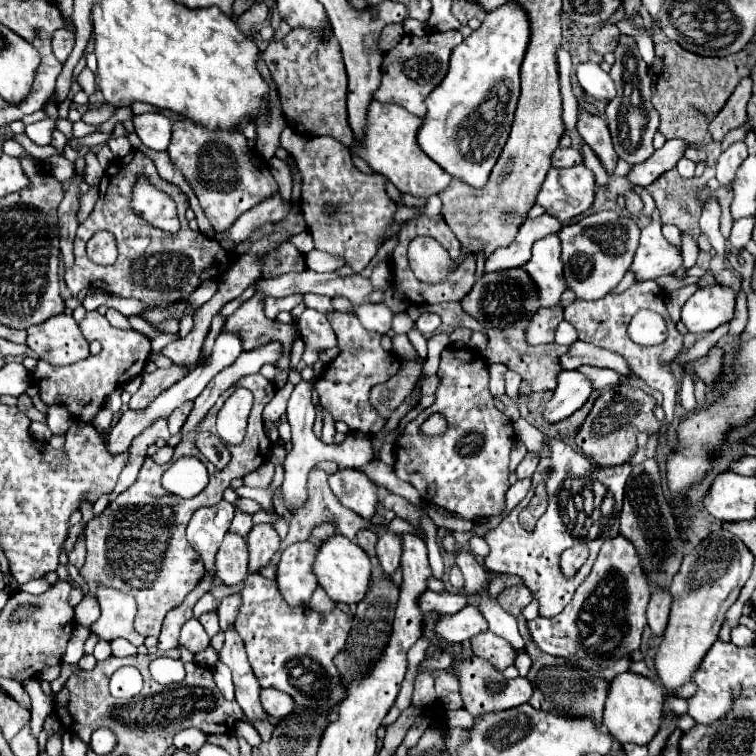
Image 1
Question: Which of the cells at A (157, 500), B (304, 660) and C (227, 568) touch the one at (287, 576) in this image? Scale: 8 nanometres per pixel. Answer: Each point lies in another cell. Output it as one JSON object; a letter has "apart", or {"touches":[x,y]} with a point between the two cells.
{"A":"apart","B":{"touches":[284,598]},"C":"apart"}

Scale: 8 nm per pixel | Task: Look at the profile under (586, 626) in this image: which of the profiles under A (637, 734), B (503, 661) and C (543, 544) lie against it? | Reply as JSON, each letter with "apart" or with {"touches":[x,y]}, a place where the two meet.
{"A":{"touches":[616,675]},"B":"apart","C":{"touches":[583,580]}}

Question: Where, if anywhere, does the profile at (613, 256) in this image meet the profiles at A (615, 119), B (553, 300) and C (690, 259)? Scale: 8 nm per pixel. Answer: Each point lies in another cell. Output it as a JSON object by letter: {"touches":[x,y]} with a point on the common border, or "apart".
{"A":"apart","B":{"touches":[562,261]},"C":"apart"}

